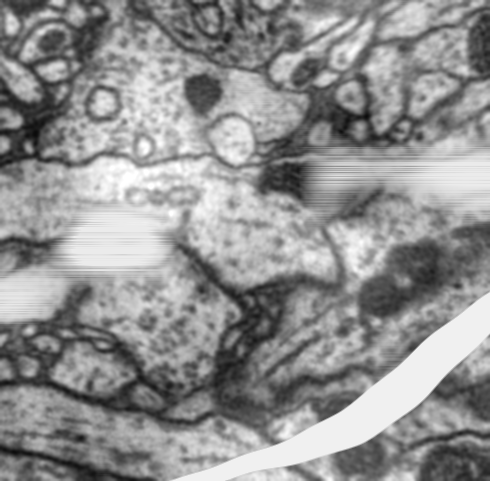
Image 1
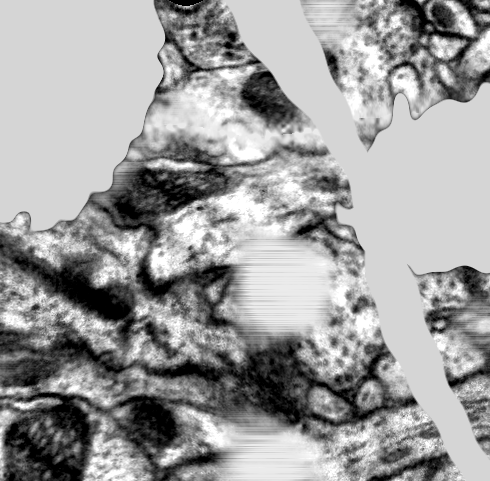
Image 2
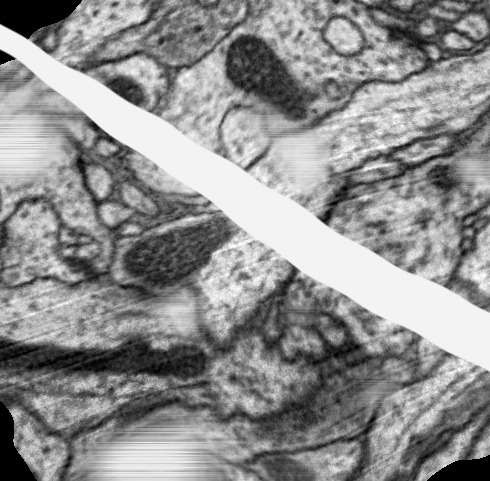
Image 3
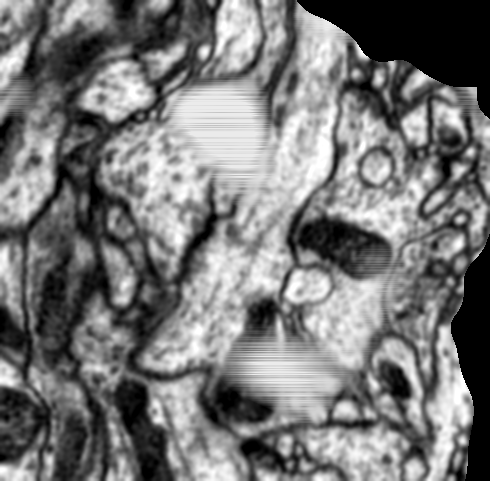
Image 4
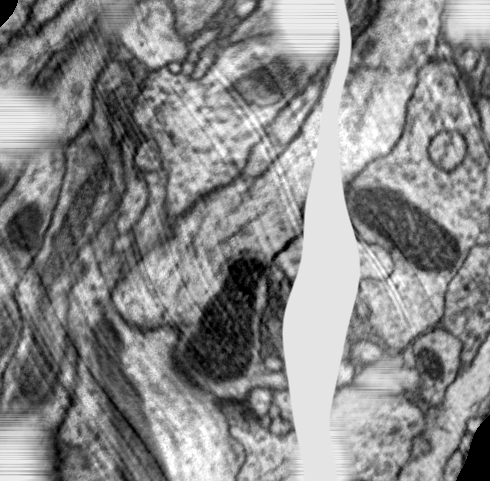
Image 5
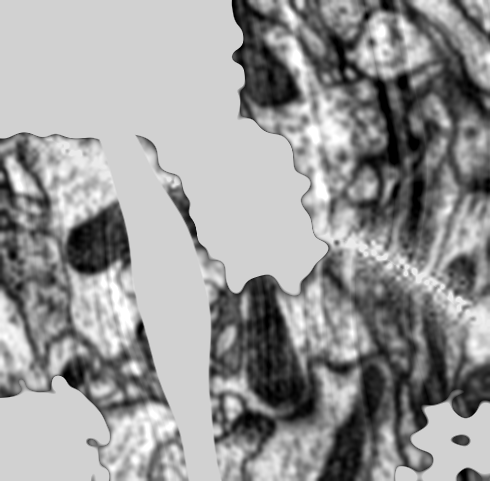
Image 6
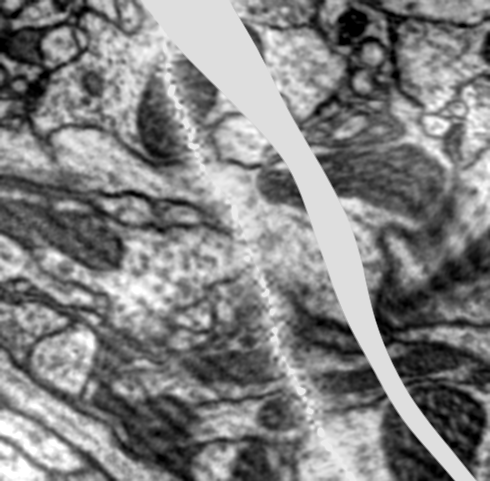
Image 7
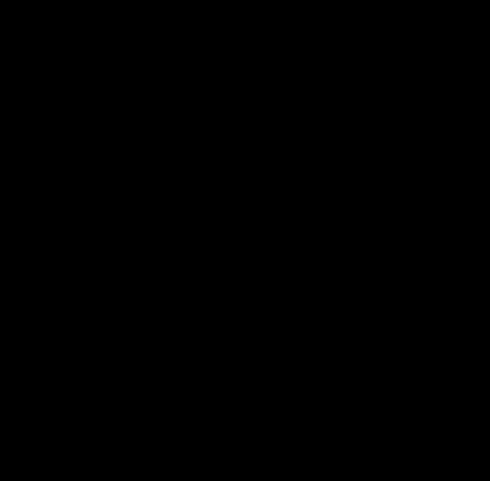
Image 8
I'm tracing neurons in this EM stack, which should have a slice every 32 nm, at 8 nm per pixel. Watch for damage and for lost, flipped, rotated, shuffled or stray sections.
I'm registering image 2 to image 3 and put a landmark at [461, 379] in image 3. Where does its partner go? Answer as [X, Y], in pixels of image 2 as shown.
[377, 440]

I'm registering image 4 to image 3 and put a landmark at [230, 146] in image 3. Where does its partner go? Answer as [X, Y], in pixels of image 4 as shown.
[306, 297]

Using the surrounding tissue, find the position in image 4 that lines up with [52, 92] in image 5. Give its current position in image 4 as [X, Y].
[9, 168]

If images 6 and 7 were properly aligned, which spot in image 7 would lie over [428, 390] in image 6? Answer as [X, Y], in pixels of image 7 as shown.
[412, 357]

